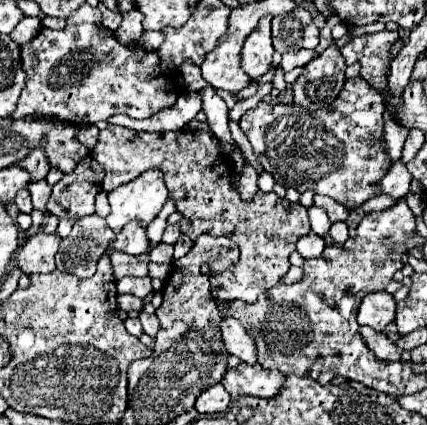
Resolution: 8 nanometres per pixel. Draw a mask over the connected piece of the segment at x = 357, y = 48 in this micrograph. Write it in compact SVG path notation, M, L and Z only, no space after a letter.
M378 32L378 34L362 34L352 38L346 46L340 48L348 64L354 64L360 60L360 76L374 88L378 88L384 98L388 96L388 82L386 82L386 70L388 70L388 50L392 42L396 42L400 36L398 32Z

